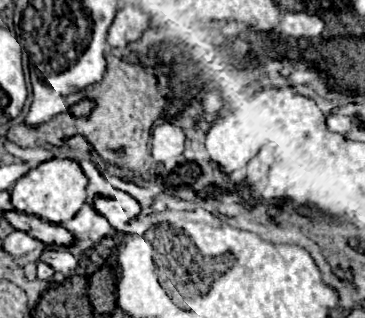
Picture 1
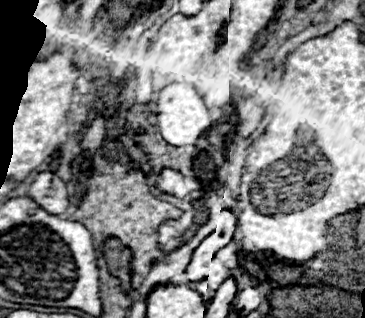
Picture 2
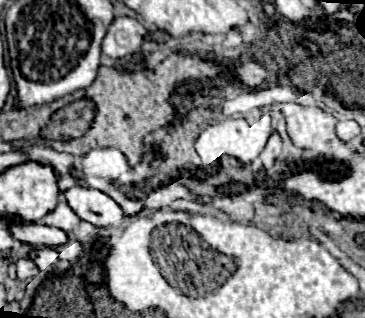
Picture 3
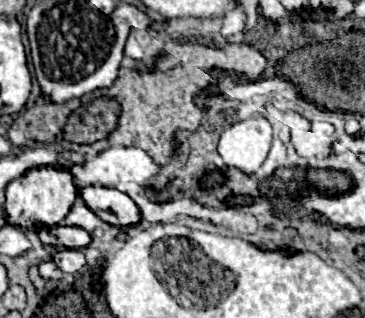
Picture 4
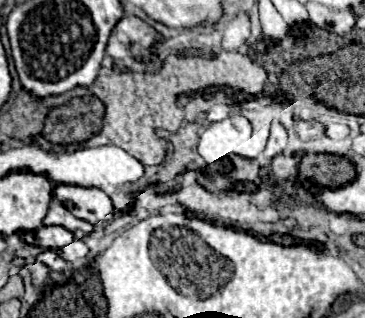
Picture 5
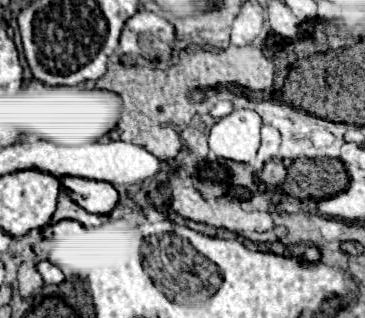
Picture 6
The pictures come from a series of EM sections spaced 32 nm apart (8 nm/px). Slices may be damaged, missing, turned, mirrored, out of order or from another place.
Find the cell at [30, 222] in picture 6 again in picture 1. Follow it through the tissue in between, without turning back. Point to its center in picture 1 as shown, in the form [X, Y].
[56, 190]

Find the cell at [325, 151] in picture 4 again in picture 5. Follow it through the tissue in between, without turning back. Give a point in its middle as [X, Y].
[307, 130]

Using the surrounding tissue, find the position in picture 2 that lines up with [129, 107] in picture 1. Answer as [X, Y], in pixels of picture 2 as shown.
[126, 211]

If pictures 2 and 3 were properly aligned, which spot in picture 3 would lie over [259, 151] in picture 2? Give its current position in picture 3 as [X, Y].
[210, 221]

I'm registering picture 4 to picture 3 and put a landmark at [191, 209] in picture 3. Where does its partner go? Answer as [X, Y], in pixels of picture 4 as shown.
[192, 221]

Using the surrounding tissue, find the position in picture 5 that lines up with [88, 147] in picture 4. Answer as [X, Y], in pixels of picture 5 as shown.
[67, 147]

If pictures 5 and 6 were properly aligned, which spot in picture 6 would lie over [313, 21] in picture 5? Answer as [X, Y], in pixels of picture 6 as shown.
[323, 15]

